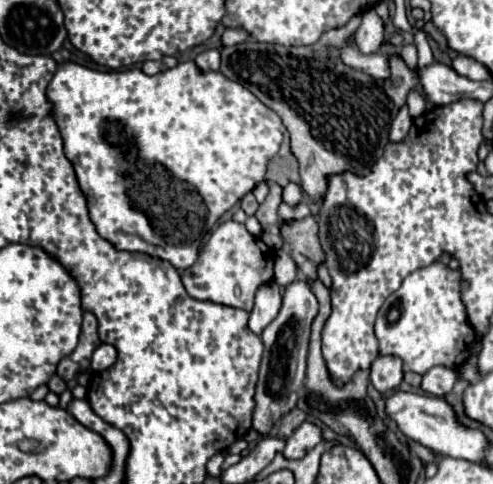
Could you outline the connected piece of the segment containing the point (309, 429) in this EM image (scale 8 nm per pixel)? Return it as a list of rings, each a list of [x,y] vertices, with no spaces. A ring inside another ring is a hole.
[[[301,423],[293,433],[291,437],[287,439],[287,445],[285,445],[285,451],[283,451],[283,457],[285,459],[301,459],[305,457],[317,443],[321,443],[321,429],[313,423]]]

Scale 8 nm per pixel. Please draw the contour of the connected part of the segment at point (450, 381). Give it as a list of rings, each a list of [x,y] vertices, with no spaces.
[[[433,367],[431,371],[427,371],[423,375],[423,383],[421,383],[421,389],[429,395],[435,395],[435,397],[445,397],[453,385],[455,385],[457,377],[455,377],[455,371],[453,369],[447,369],[447,367]]]

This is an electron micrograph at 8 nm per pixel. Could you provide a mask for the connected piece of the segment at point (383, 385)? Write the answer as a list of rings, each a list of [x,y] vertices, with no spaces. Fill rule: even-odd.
[[[379,355],[371,365],[371,381],[379,393],[395,391],[403,381],[403,361],[393,355]]]

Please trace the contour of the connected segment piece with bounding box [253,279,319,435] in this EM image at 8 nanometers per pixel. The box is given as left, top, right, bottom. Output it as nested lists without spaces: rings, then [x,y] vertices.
[[[305,279],[293,281],[283,291],[283,305],[281,305],[279,315],[261,333],[265,353],[263,353],[263,361],[259,369],[259,381],[257,381],[257,391],[255,391],[257,405],[253,413],[253,429],[257,429],[261,435],[267,435],[273,429],[273,425],[285,413],[289,413],[297,403],[297,389],[293,387],[295,369],[297,369],[297,347],[303,335],[307,339],[317,311],[319,311],[319,303],[309,283]]]

